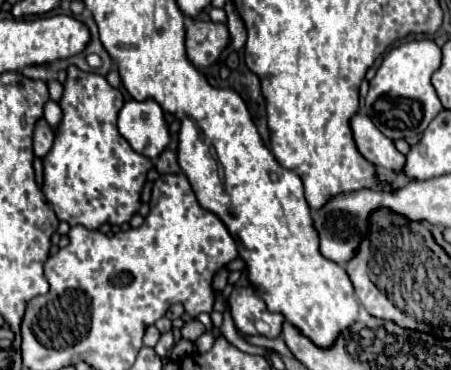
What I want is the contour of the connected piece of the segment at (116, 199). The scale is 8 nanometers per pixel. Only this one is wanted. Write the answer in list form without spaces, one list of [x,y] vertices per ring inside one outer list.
[[[68,66],[68,76],[64,82],[64,94],[60,98],[62,120],[54,130],[54,144],[50,152],[44,156],[44,184],[42,194],[52,204],[58,220],[68,222],[70,226],[84,226],[88,230],[98,230],[104,222],[108,224],[124,224],[128,222],[140,208],[140,194],[146,182],[148,170],[154,168],[154,162],[146,156],[140,156],[130,148],[130,144],[122,138],[116,128],[118,112],[124,106],[124,96],[118,88],[112,88],[104,76],[96,72],[82,72],[76,66]]]

